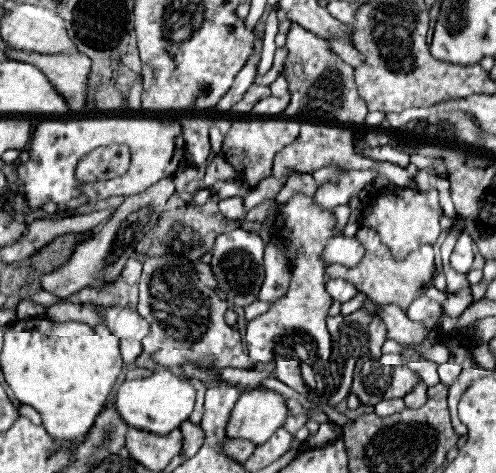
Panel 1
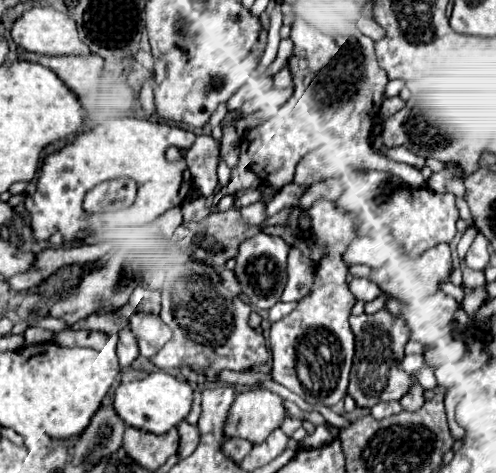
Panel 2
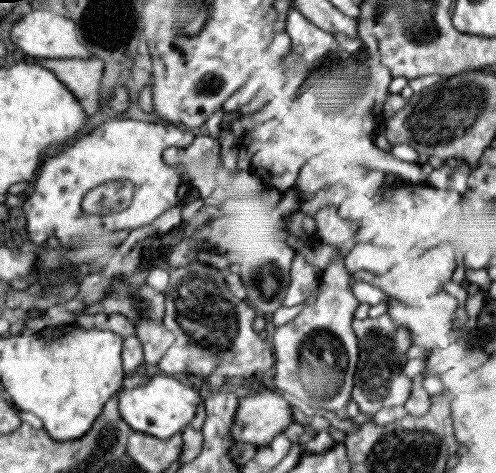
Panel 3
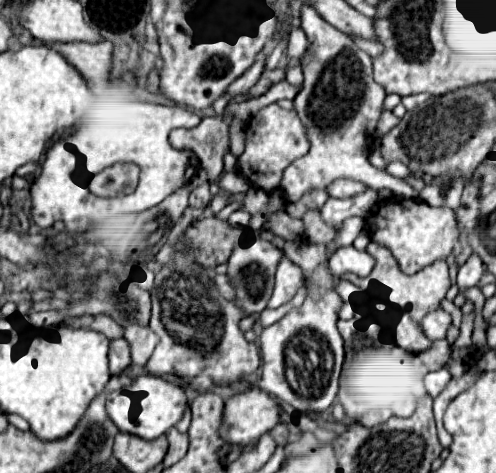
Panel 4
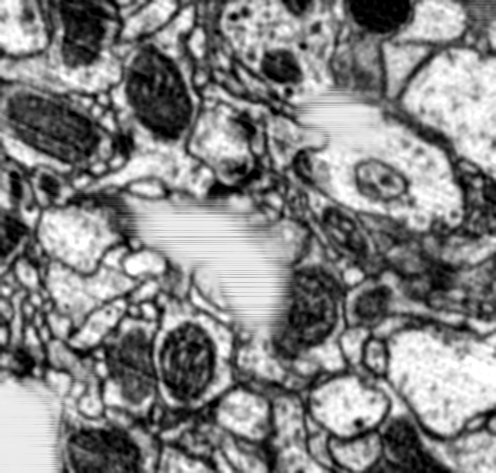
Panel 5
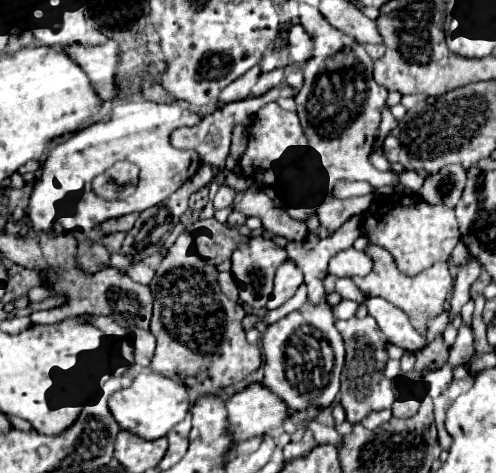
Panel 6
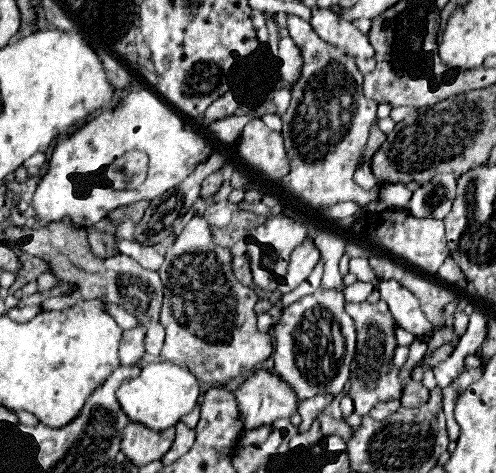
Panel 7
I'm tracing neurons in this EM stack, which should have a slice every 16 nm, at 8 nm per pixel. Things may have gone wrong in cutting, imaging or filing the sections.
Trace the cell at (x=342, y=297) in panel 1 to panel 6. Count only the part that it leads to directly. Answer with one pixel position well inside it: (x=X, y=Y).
(x=345, y=286)

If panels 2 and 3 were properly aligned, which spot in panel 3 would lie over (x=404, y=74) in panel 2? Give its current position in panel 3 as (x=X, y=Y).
(x=407, y=73)

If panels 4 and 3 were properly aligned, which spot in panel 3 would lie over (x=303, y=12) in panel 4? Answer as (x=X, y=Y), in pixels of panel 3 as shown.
(x=288, y=13)

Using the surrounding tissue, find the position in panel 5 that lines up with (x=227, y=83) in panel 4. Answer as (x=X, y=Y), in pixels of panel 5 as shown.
(x=268, y=83)

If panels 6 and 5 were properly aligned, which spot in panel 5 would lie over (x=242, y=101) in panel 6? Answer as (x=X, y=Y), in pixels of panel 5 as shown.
(x=253, y=101)

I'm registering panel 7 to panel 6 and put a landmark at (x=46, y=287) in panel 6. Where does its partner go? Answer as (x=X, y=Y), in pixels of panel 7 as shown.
(x=56, y=274)

